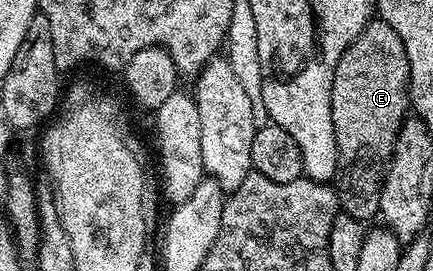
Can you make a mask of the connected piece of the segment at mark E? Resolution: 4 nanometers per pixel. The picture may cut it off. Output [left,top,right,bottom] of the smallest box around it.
[332,18,410,222]

